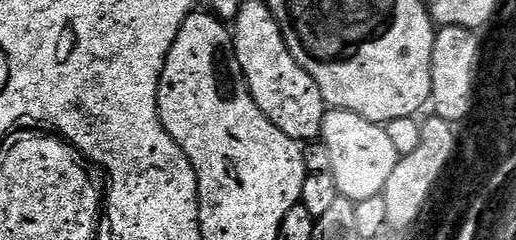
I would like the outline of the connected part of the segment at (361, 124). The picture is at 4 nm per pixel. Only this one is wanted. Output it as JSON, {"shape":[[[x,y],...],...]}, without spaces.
{"shape":[[[328,109],[319,140],[329,153],[329,170],[342,197],[358,202],[383,194],[386,179],[390,179],[398,164],[398,154],[385,126],[375,125],[370,119],[362,119],[362,115],[350,111]]]}

